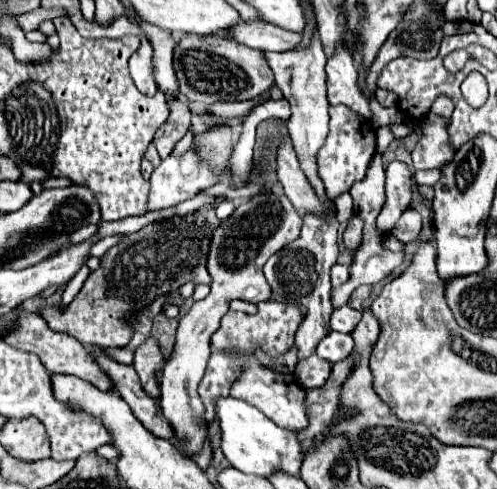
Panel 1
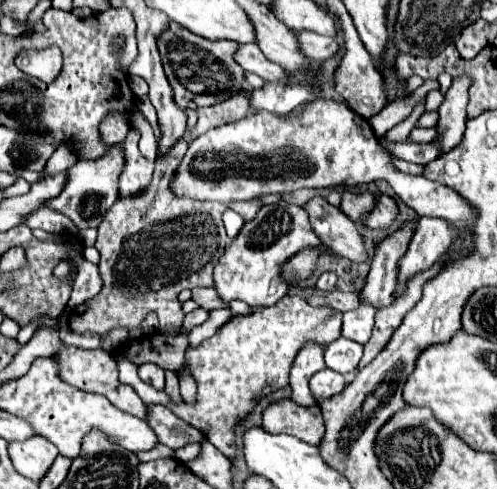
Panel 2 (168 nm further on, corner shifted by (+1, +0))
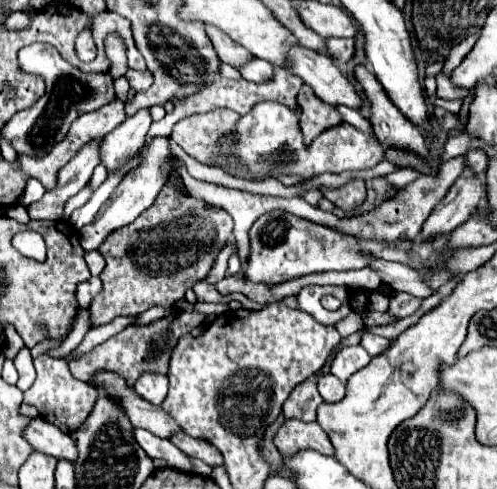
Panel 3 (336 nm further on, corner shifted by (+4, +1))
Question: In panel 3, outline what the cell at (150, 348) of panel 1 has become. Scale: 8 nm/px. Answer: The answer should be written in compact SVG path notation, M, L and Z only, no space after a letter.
M143 372L143 376L139 376L139 380L135 382L135 392L151 404L161 404L167 396L167 384L167 376Z

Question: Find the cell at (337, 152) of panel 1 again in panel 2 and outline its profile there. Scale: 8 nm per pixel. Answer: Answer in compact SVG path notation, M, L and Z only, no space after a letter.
M314 101L294 117L254 111L240 121L210 129L194 139L174 179L174 193L198 201L248 201L270 193L290 193L302 187L358 185L384 179L396 195L422 217L440 217L464 229L476 221L472 205L442 183L400 173L380 147L370 123L338 101Z

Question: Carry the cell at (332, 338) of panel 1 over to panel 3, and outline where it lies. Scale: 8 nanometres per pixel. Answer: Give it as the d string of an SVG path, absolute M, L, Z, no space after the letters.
M359 344L357 346L343 346L335 354L335 358L331 360L331 374L345 382L353 372L367 366L369 360L371 360L371 356Z

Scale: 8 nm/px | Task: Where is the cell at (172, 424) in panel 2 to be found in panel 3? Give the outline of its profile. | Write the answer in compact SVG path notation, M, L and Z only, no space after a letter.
M179 430L179 432L175 432L175 436L171 436L169 440L171 440L183 454L195 456L195 458L207 462L209 466L221 466L221 464L223 464L221 452L219 452L215 446L207 444L205 440L201 440L201 438L191 438L191 436L187 436L185 432Z

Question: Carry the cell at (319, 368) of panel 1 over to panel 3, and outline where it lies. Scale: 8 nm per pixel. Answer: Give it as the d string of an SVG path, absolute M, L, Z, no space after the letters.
M315 374L317 388L325 402L339 402L345 396L345 384L331 374Z

